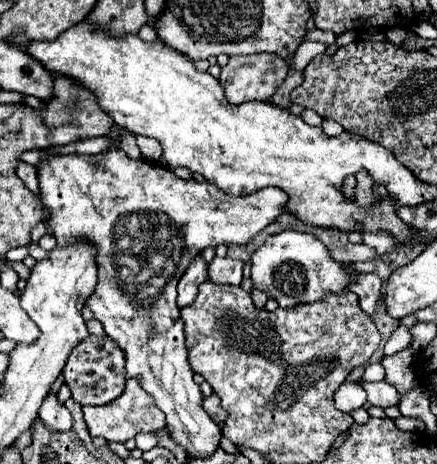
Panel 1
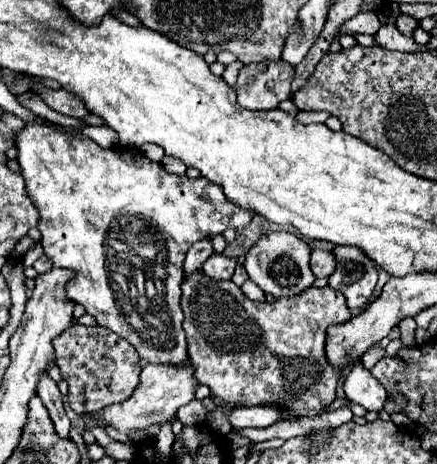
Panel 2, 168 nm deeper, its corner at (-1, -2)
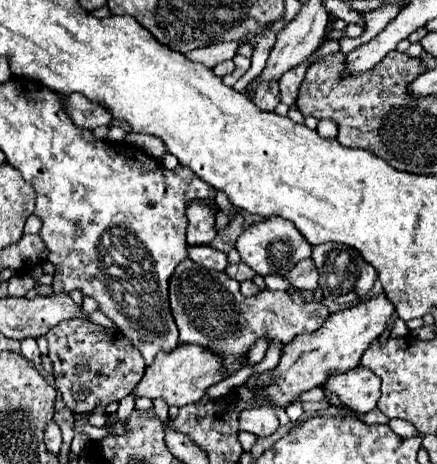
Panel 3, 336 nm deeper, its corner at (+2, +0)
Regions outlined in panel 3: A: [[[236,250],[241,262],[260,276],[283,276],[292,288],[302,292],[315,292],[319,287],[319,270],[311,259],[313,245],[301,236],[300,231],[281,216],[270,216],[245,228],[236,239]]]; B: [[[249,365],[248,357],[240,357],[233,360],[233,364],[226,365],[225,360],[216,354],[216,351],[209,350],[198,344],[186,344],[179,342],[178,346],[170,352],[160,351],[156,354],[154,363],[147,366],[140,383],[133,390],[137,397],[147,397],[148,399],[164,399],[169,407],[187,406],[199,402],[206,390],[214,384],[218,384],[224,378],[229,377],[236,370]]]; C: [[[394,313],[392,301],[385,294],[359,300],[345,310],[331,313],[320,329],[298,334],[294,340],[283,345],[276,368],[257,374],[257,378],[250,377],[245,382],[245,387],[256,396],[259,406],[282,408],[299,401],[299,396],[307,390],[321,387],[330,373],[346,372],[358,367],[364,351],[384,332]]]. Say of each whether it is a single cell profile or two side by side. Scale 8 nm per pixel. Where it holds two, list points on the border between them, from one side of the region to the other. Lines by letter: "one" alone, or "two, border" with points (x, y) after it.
A: two, border (310, 258), (300, 259), (284, 276)
B: one
C: one

